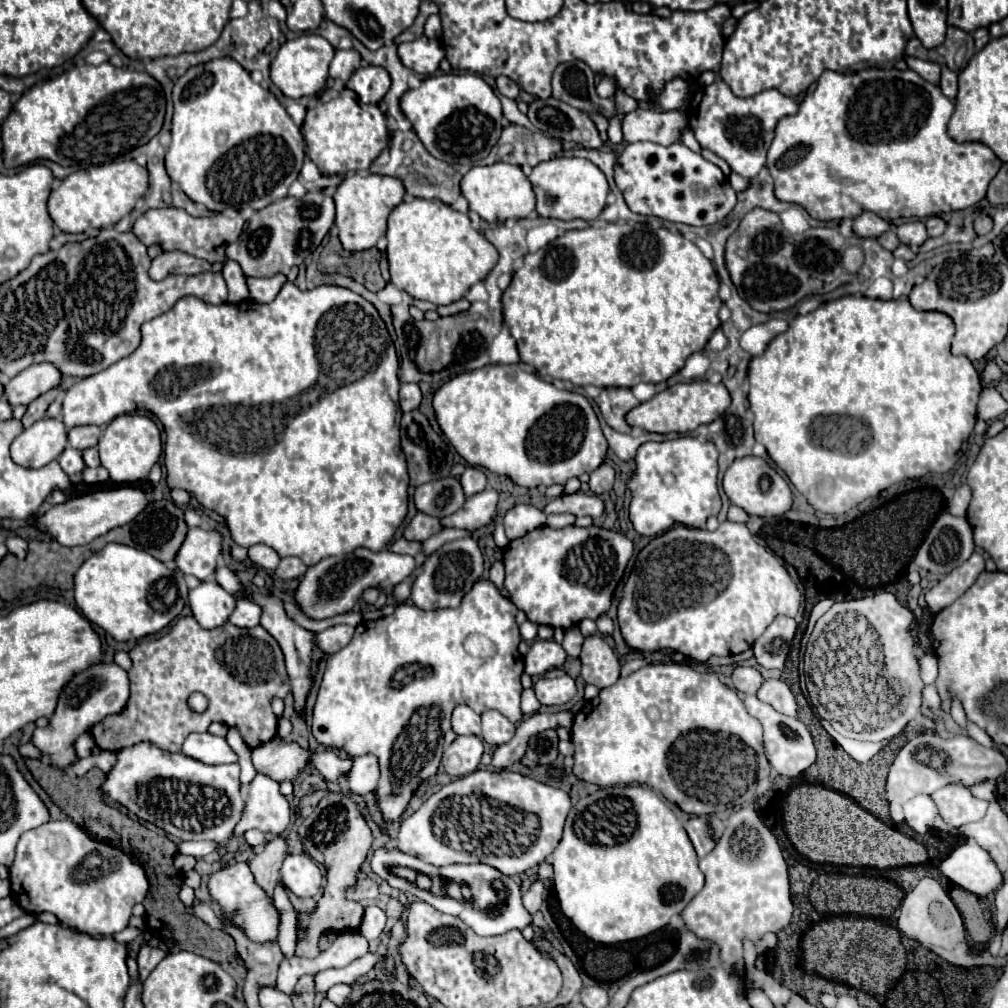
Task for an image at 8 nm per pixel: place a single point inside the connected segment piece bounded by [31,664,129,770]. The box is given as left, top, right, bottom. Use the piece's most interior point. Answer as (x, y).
(91, 696)

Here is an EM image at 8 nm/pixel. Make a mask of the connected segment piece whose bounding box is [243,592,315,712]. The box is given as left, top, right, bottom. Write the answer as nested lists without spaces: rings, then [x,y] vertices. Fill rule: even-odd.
[[[259,592],[243,594],[243,598],[249,598],[249,600],[253,600],[255,604],[261,606],[261,626],[279,642],[279,646],[285,654],[285,664],[287,664],[287,672],[289,672],[289,678],[291,678],[291,688],[293,688],[293,694],[295,694],[295,706],[297,706],[299,712],[305,712],[305,700],[307,700],[307,694],[309,694],[309,664],[311,664],[311,650],[313,650],[315,634],[301,628],[299,624],[295,624],[285,614],[281,598],[271,596],[271,594],[265,596],[265,594],[259,594]]]

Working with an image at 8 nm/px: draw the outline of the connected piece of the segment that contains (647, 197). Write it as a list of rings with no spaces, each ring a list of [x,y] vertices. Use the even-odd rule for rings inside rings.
[[[653,142],[627,144],[615,164],[615,182],[627,206],[645,216],[657,216],[689,226],[709,226],[723,220],[735,206],[737,196],[725,174],[683,144],[661,146]]]

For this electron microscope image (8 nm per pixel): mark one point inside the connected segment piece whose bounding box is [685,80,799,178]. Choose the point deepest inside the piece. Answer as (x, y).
(740, 130)

